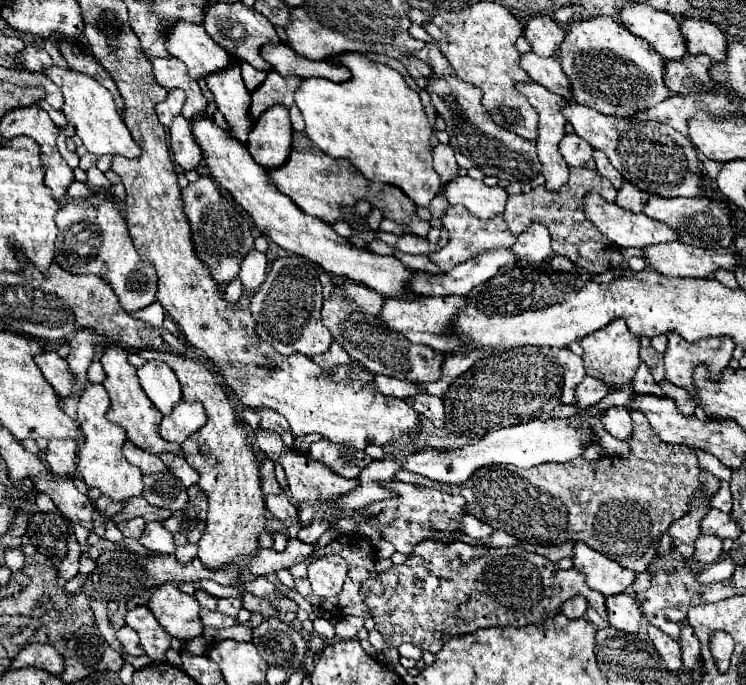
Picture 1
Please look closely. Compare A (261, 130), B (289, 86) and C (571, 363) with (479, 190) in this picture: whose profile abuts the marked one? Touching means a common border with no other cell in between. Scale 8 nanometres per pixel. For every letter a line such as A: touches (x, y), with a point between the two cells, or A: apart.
A: apart
B: apart
C: apart

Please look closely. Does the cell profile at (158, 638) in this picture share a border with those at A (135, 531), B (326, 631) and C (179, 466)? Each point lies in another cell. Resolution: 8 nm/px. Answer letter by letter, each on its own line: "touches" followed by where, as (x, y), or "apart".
A: apart
B: apart
C: apart

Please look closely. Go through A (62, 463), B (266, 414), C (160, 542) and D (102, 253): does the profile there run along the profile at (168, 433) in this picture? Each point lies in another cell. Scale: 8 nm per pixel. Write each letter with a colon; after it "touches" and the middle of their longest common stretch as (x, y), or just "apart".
A: apart
B: apart
C: apart
D: apart

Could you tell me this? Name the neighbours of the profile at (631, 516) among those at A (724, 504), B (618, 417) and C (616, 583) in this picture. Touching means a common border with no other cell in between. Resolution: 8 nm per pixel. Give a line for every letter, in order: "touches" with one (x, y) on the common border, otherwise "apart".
A: touches (717, 488)
B: touches (631, 426)
C: touches (606, 556)

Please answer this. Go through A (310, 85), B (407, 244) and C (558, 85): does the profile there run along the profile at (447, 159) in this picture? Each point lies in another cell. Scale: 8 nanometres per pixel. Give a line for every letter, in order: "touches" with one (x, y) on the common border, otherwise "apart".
A: touches (434, 167)
B: apart
C: apart

